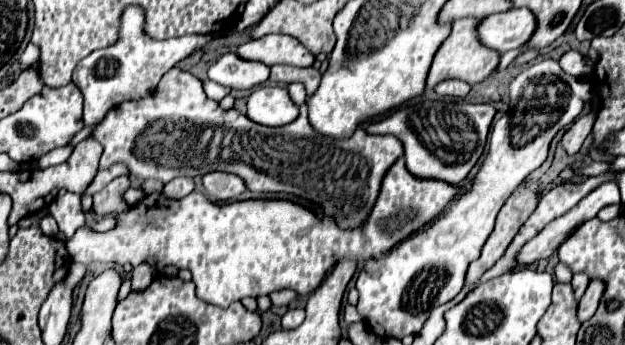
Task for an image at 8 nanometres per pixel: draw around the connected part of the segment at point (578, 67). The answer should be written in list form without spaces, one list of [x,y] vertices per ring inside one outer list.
[[[569,50],[559,58],[559,66],[563,72],[571,74],[571,76],[579,76],[579,74],[591,74],[591,68],[585,68],[583,56],[577,50]]]

